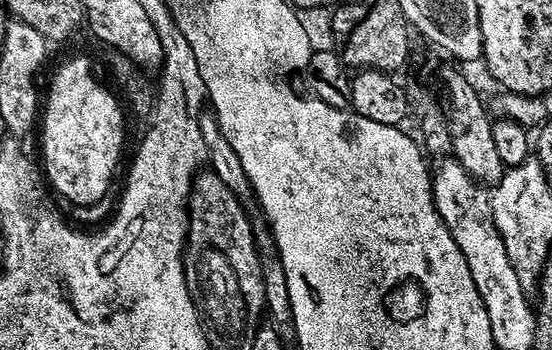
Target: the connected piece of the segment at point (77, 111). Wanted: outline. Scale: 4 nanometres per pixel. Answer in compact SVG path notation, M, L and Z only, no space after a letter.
M83 58L69 59L52 76L47 94L45 90L45 105L41 110L43 166L47 169L52 188L75 206L93 205L112 189L111 177L115 174L115 165L123 150L123 110L119 107L120 99L112 94L91 75L91 66Z

